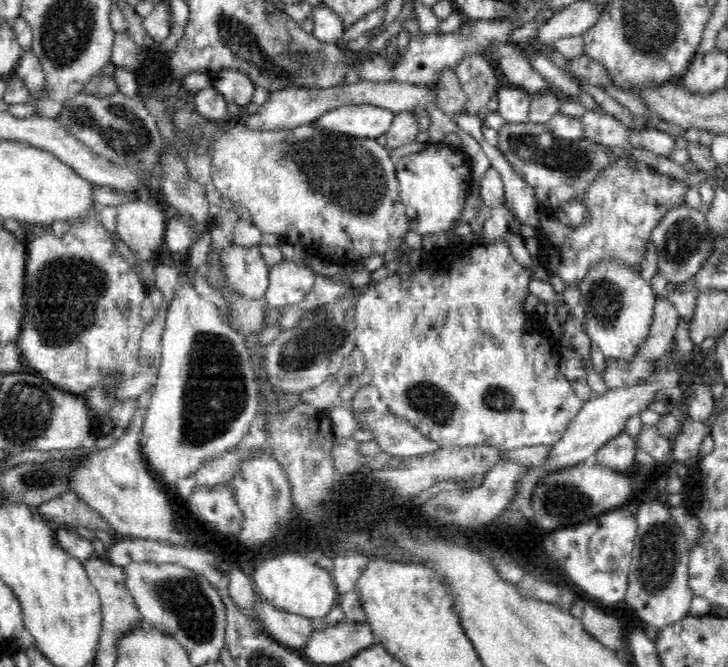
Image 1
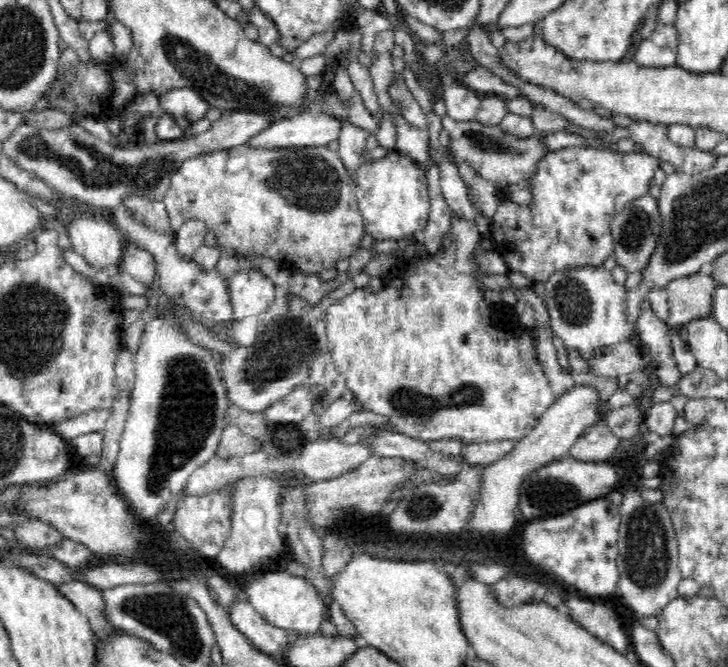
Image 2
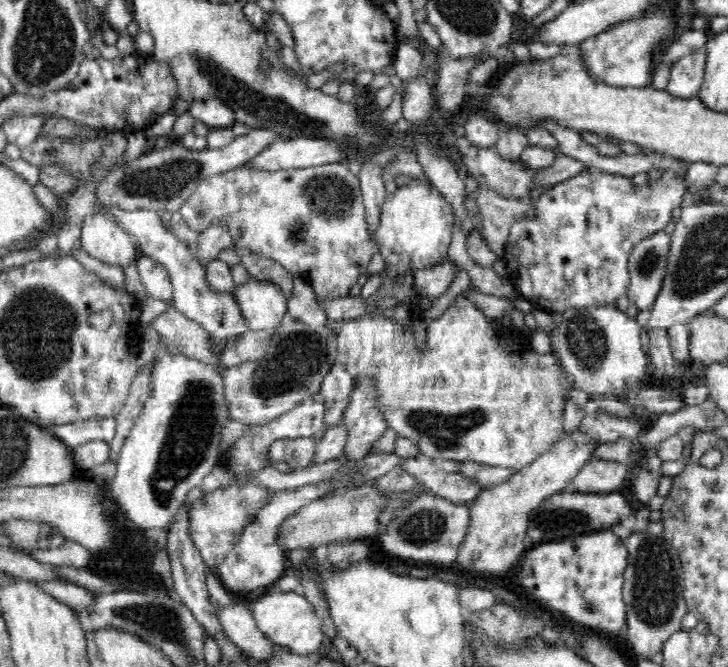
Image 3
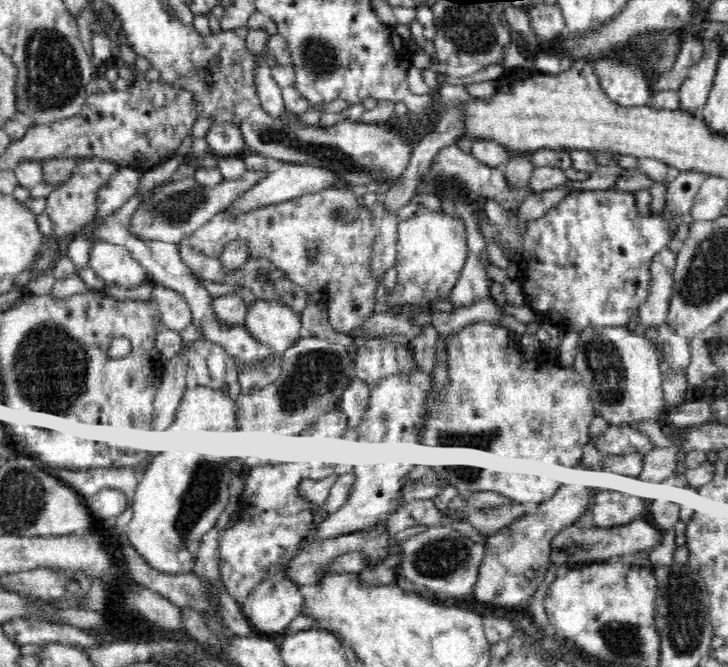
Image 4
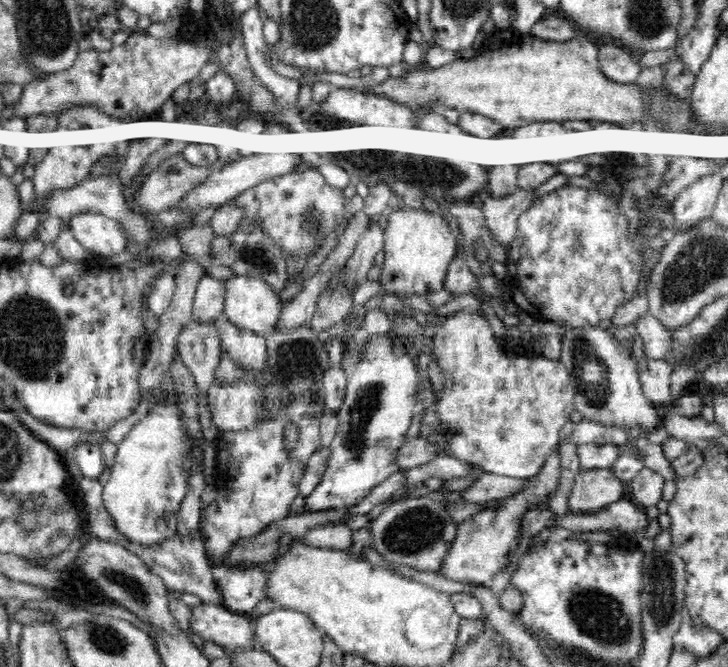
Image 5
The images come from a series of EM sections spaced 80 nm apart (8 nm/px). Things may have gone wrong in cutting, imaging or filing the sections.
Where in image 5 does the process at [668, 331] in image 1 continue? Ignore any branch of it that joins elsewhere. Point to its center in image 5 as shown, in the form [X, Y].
[699, 266]

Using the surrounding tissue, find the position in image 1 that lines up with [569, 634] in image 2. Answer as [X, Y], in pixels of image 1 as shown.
[578, 642]

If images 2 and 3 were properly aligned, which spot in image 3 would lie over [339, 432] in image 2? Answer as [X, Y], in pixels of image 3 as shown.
[347, 451]

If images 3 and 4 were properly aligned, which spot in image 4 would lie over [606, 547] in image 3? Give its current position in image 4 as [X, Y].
[629, 575]

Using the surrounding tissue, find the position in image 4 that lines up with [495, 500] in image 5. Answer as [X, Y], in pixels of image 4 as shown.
[516, 525]

